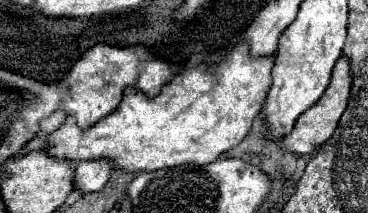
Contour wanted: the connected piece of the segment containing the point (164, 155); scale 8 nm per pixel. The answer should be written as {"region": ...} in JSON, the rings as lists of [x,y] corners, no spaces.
{"region":[[[238,44],[218,64],[216,74],[210,74],[204,66],[186,68],[152,100],[134,88],[126,88],[116,114],[96,122],[90,130],[80,130],[76,122],[68,118],[48,136],[50,148],[46,150],[72,162],[110,158],[114,166],[120,164],[120,168],[134,172],[152,172],[180,164],[210,164],[240,144],[252,128],[270,90],[272,66],[272,58],[250,60],[248,44]]]}

